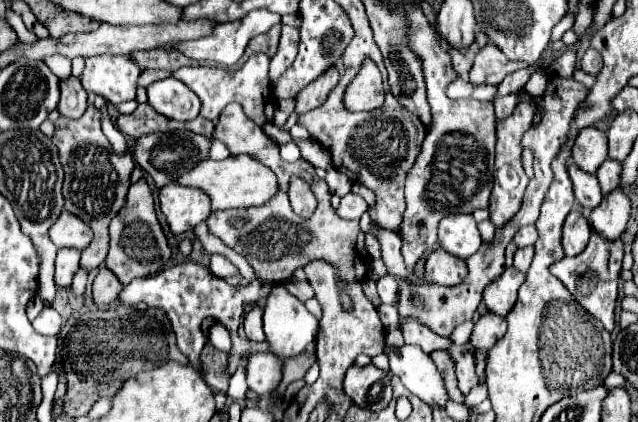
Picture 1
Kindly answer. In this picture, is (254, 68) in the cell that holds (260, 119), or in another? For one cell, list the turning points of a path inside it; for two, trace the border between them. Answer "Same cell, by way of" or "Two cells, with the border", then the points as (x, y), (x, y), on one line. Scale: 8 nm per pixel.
Same cell, by way of (256, 94)

